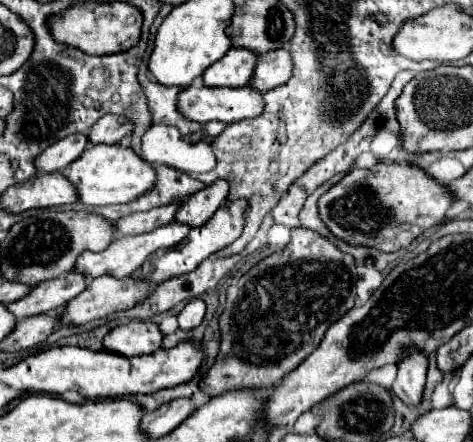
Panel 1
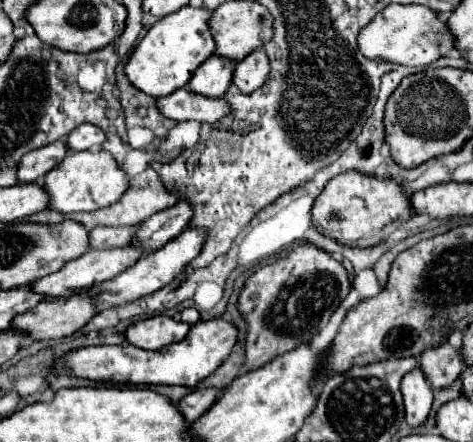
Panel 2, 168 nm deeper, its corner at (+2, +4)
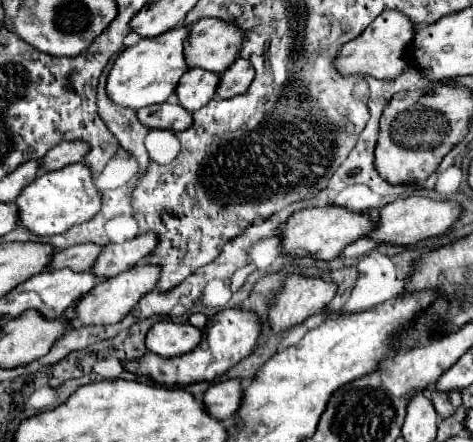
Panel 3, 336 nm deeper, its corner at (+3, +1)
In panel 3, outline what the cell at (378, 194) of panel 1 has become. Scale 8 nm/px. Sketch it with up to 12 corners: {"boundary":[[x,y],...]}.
{"boundary":[[335,204],[295,212],[283,250],[333,260],[379,218]]}

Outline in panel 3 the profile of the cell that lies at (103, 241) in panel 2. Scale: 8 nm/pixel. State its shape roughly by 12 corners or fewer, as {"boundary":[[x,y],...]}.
{"boundary":[[71,246],[55,254],[51,268],[89,270],[103,246]]}

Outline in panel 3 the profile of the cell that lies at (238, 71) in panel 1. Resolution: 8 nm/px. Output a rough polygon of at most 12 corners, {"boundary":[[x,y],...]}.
{"boundary":[[191,68],[177,86],[183,108],[195,112],[217,92],[219,74]]}

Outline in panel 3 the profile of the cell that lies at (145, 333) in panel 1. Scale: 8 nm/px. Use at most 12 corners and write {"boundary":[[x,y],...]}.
{"boundary":[[159,320],[145,336],[149,352],[181,356],[193,350],[201,330]]}

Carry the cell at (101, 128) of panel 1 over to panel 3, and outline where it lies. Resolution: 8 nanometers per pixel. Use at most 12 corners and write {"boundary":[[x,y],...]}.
{"boundary":[[61,142],[41,160],[45,172],[81,162],[91,146]]}

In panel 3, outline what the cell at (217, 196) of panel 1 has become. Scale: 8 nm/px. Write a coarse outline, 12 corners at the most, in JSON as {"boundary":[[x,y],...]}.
{"boundary":[[155,232],[121,244],[105,244],[93,272],[117,276],[147,258]]}

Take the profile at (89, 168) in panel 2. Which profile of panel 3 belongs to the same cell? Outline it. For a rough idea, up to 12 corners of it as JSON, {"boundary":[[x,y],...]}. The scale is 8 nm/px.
{"boundary":[[75,162],[19,194],[19,220],[53,236],[93,218],[101,192]]}

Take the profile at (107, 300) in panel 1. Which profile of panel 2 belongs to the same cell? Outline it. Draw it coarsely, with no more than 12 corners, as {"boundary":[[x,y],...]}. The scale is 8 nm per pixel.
{"boundary":[[88,293],[42,299],[10,329],[32,341],[70,337],[96,307]]}

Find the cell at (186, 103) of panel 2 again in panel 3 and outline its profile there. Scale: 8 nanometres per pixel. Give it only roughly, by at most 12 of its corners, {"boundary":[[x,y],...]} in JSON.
{"boundary":[[157,104],[137,110],[149,128],[187,130],[193,114],[181,104]]}

